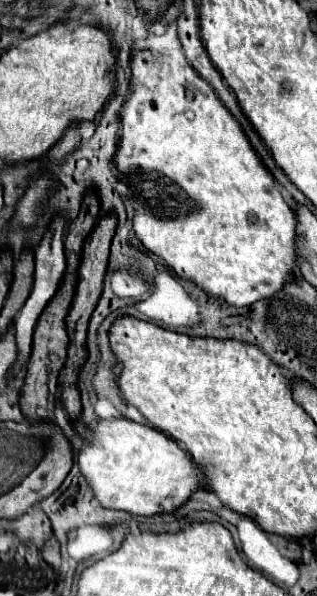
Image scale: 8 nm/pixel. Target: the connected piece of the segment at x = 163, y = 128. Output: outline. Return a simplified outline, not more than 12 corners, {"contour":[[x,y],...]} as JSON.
{"contour":[[184,54],[132,56],[114,172],[144,248],[234,306],[296,212]]}

